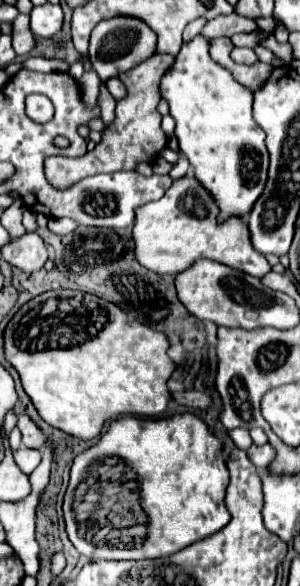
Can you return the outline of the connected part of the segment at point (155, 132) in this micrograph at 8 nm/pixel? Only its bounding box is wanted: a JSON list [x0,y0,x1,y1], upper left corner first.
[44,54,174,190]

